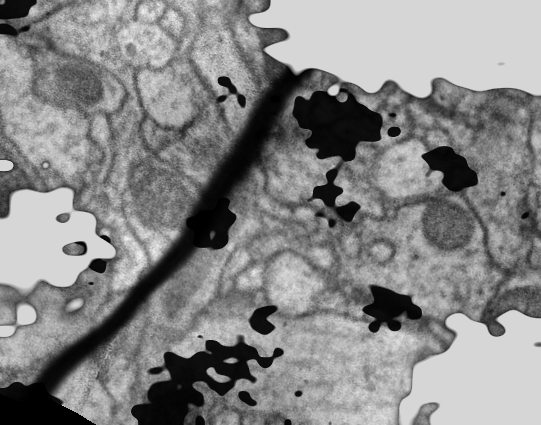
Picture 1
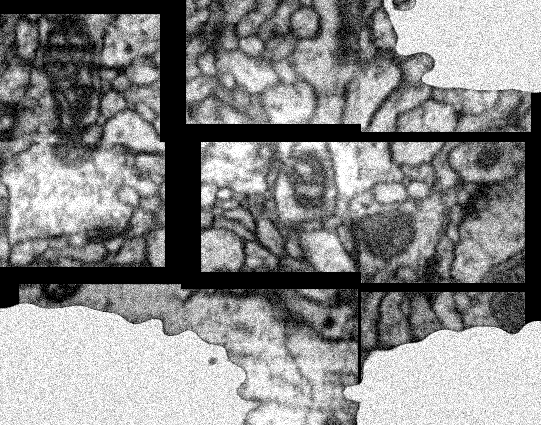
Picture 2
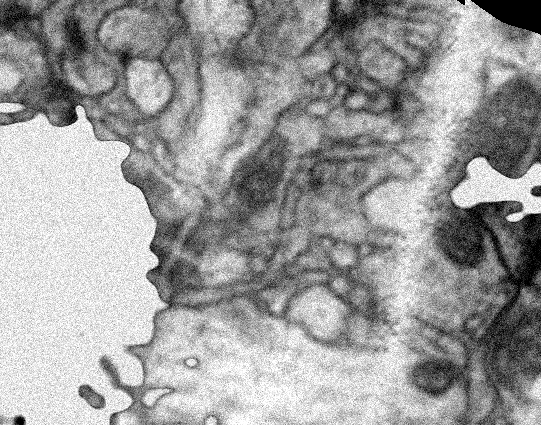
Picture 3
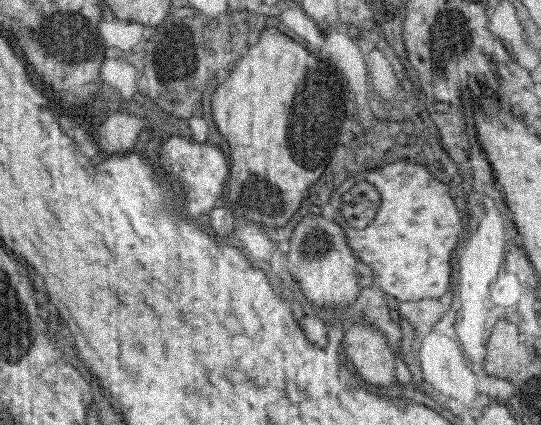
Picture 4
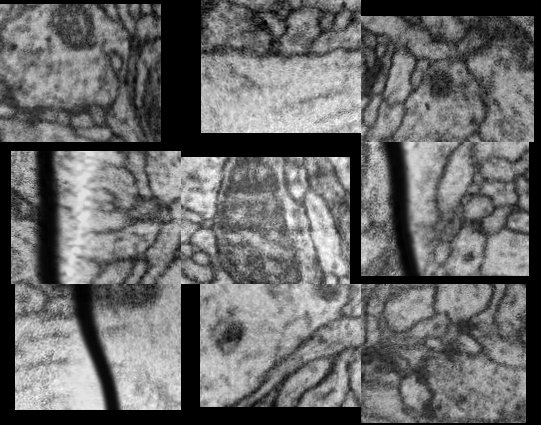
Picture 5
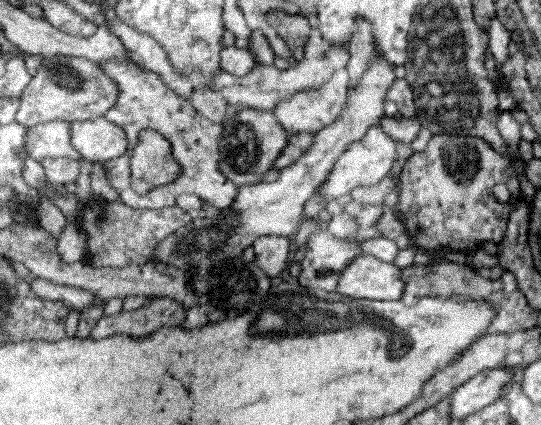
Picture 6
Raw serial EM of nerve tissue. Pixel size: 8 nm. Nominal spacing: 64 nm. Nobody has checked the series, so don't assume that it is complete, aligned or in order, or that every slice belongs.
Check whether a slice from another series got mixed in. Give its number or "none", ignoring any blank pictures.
4

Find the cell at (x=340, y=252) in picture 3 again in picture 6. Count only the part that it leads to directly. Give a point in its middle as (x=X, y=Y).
(x=367, y=216)

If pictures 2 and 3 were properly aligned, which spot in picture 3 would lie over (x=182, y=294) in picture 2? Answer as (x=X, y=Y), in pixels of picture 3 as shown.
(x=312, y=333)

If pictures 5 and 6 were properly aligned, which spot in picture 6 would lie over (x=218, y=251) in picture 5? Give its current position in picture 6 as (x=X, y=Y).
(x=414, y=102)

